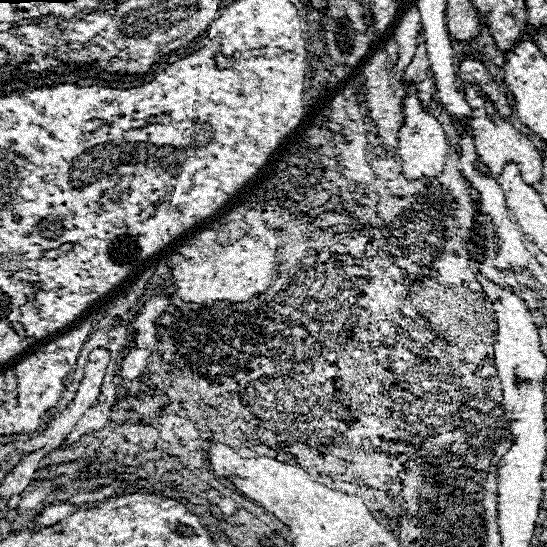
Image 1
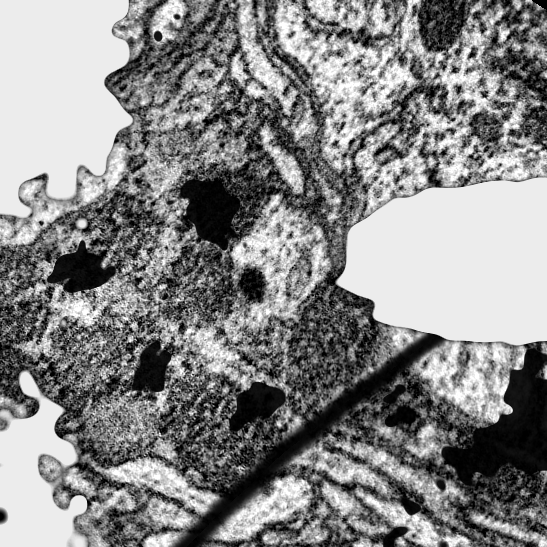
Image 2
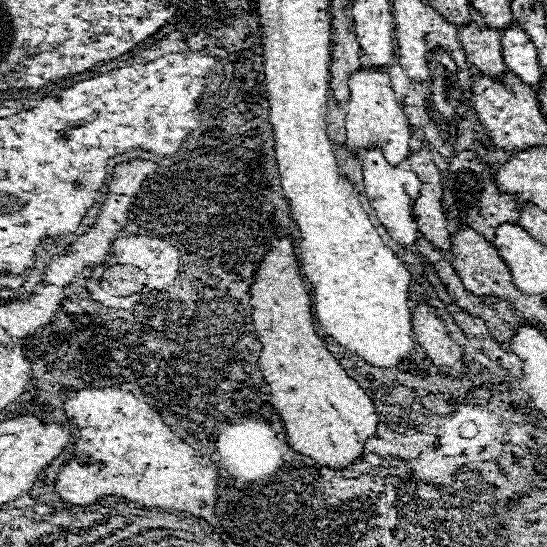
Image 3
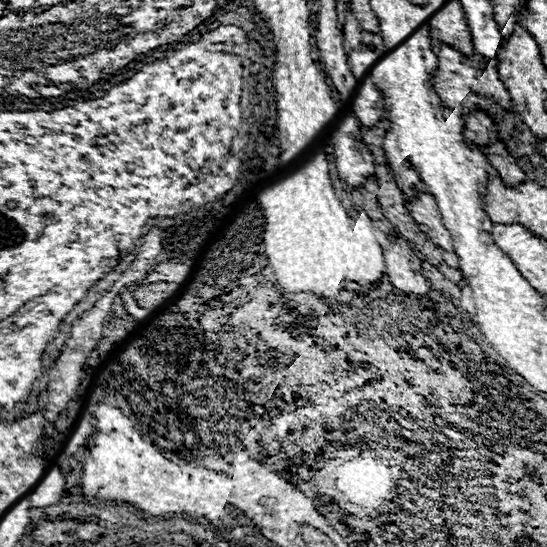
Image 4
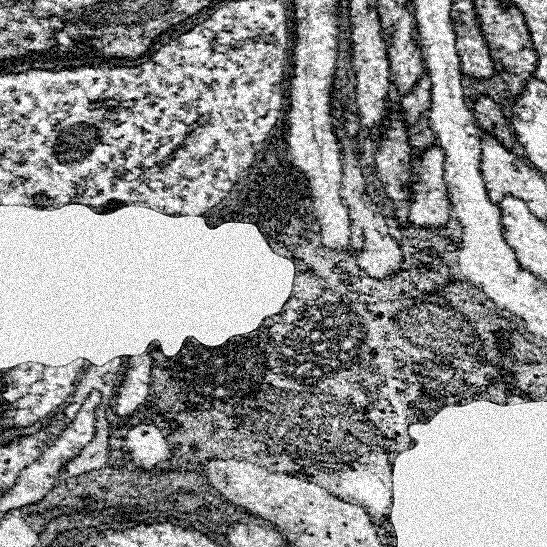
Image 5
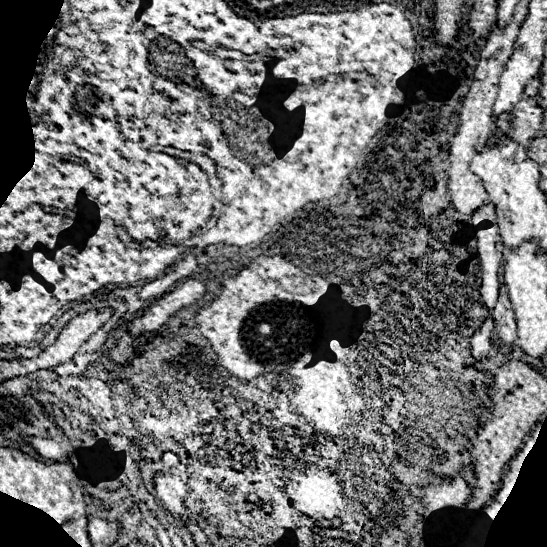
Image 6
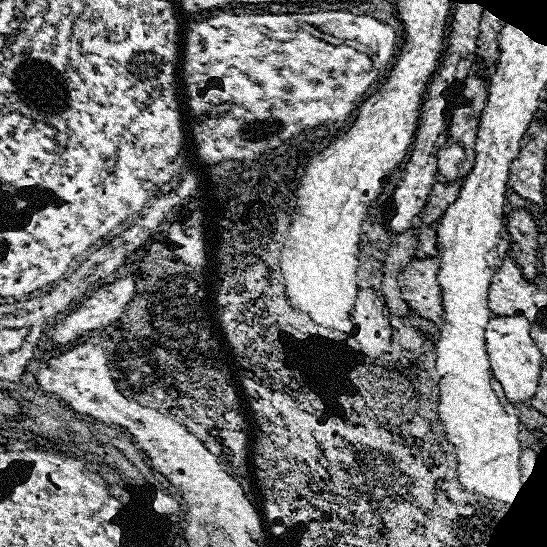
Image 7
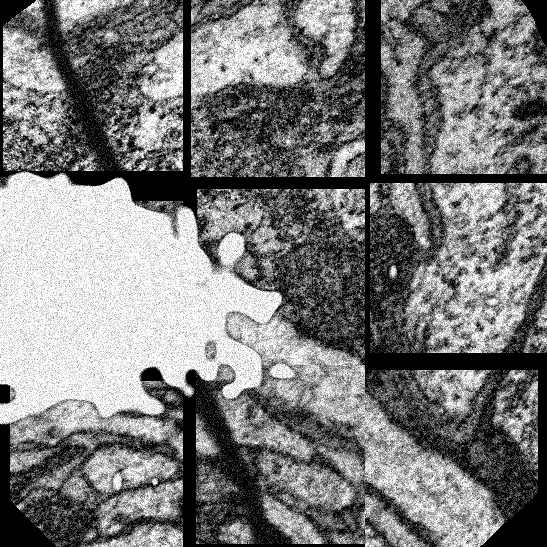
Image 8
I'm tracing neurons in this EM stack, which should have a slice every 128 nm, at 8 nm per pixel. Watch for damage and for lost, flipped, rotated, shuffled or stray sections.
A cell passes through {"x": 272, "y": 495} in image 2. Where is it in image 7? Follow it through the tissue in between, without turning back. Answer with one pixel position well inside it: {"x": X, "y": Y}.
{"x": 512, "y": 293}

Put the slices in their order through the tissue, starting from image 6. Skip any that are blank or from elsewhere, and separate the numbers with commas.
6, 2, 1, 5, 7, 4, 8, 3

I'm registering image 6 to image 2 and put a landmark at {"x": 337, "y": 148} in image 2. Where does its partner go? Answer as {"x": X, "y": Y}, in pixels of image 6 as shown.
{"x": 132, "y": 261}

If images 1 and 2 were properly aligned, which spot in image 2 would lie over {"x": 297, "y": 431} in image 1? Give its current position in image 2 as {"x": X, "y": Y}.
{"x": 117, "y": 228}

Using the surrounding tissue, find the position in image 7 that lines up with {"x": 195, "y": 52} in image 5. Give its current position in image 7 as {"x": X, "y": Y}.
{"x": 274, "y": 37}

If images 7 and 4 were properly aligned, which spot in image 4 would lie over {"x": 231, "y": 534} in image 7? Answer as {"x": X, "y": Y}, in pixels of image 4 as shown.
{"x": 320, "y": 524}

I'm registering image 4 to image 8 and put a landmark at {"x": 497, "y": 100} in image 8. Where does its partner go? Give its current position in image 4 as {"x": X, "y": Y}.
{"x": 14, "y": 260}

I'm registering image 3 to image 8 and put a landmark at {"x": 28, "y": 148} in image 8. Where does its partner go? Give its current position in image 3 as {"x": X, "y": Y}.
{"x": 399, "y": 536}

